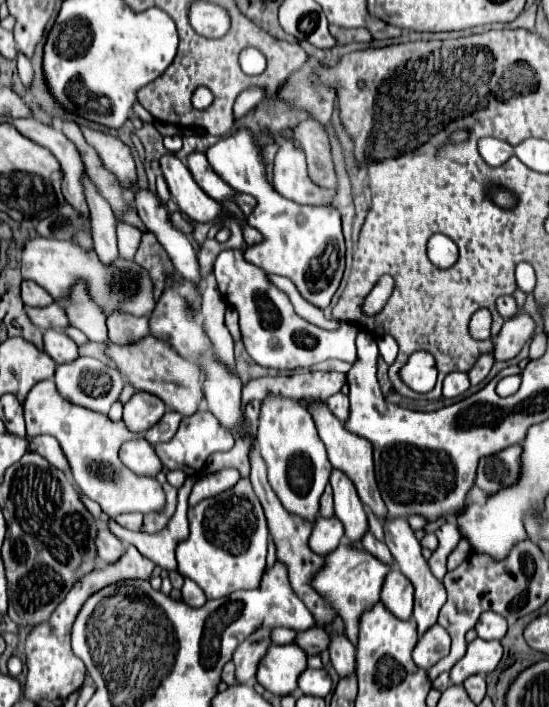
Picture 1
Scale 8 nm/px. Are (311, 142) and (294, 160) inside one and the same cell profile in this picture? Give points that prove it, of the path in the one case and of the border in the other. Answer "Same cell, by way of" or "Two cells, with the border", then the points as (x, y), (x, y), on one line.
Two cells, with the border (302, 148), (306, 155), (310, 178), (315, 183), (318, 183), (318, 186), (335, 189)

